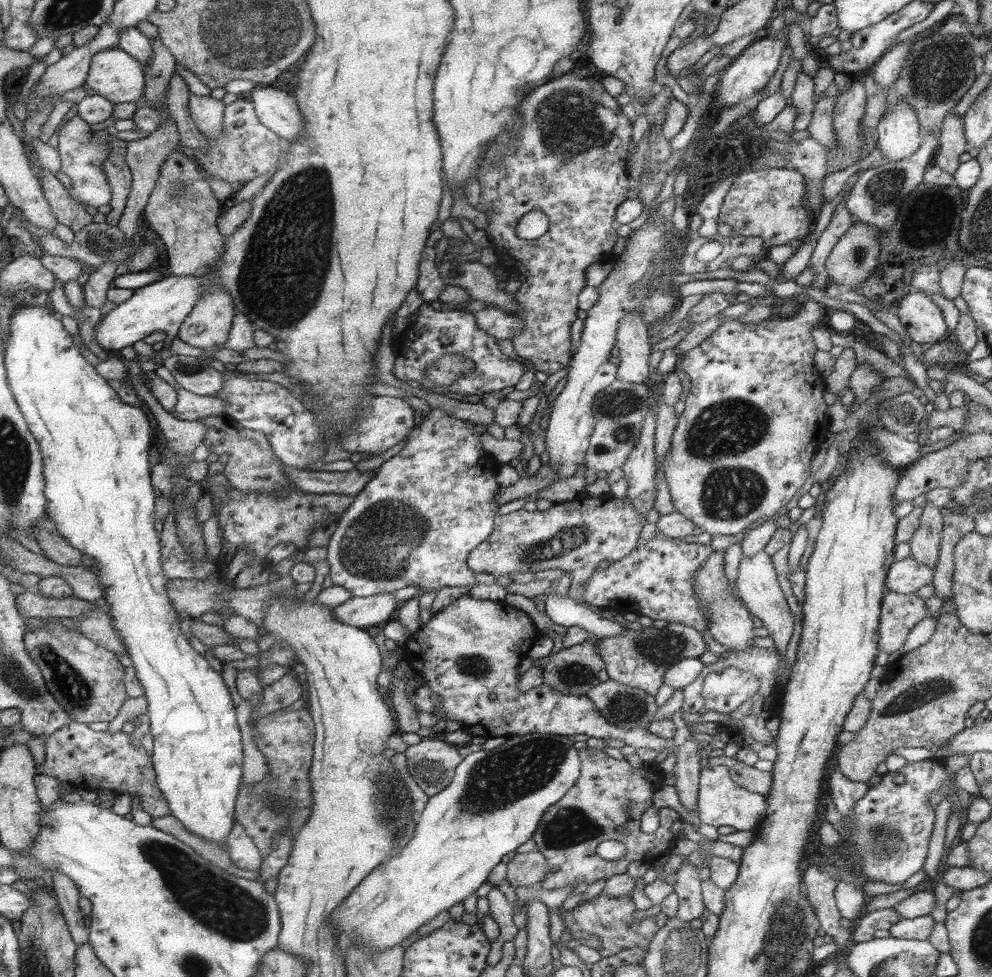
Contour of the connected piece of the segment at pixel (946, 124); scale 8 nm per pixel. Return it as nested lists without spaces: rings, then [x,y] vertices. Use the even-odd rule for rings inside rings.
[[[955,110],[950,112],[944,119],[932,164],[942,167],[953,175],[960,166],[961,154],[967,152],[967,142],[962,116]]]

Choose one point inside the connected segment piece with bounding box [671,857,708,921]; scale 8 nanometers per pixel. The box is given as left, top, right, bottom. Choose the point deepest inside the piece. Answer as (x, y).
(688, 885)

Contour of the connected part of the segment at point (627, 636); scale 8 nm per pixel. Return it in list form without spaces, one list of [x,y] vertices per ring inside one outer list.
[[[664,622],[640,630],[628,626],[628,630],[621,635],[598,639],[595,650],[599,651],[600,658],[606,663],[607,673],[612,680],[656,696],[663,685],[664,672],[670,666],[674,666],[683,658],[699,658],[707,649],[699,630],[682,623]]]

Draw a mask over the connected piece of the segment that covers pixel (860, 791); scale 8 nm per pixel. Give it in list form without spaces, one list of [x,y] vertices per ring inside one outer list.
[[[838,766],[828,777],[828,790],[831,801],[836,805],[836,810],[842,816],[851,816],[855,809],[856,803],[864,798],[870,787],[869,783],[852,782],[840,771]]]

